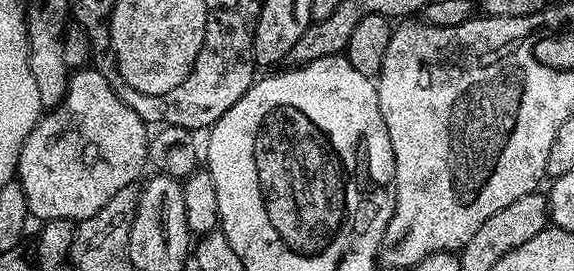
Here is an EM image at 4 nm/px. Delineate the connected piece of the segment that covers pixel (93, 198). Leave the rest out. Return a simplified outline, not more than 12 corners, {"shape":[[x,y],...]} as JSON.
{"shape":[[71,72],[16,175],[40,221],[94,217],[149,162],[149,128]]}

